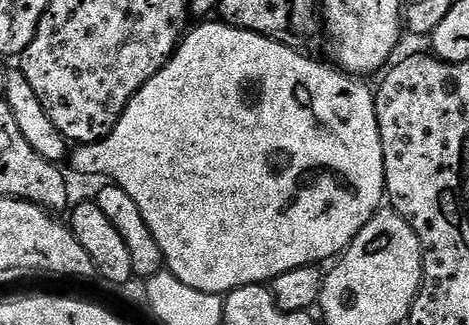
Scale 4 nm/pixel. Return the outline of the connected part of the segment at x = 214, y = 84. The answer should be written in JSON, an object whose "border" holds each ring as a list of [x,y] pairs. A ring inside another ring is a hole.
{"border":[[[221,19],[198,23],[192,29],[181,38],[165,67],[152,79],[148,79],[148,83],[144,83],[141,91],[130,100],[124,115],[120,115],[117,127],[103,141],[77,146],[69,154],[68,165],[82,177],[106,176],[107,182],[128,191],[128,195],[132,195],[136,202],[136,207],[140,207],[144,223],[148,223],[152,235],[156,235],[156,243],[160,243],[165,268],[176,275],[180,283],[196,287],[196,291],[225,295],[241,285],[269,283],[276,275],[284,275],[284,271],[296,271],[296,267],[321,266],[322,261],[333,262],[341,258],[356,235],[360,235],[363,227],[384,205],[384,147],[380,143],[376,119],[375,90],[369,89],[363,78],[344,73],[333,64],[321,65],[305,52],[290,49],[259,33],[237,29]],[[250,89],[258,92],[258,97],[251,101]]]}

